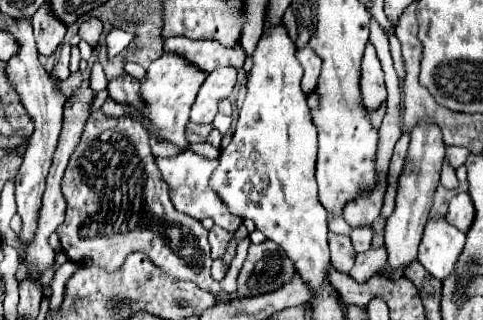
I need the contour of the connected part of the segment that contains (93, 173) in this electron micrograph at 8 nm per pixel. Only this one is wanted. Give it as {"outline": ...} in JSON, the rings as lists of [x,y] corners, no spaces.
{"outline":[[[105,114],[95,116],[93,122],[89,120],[89,132],[99,134],[81,134],[61,180],[67,212],[57,234],[63,252],[79,266],[99,266],[115,272],[129,252],[139,250],[169,276],[195,282],[213,294],[217,303],[229,302],[229,293],[211,278],[213,260],[207,230],[199,220],[177,212],[171,204],[143,124],[131,116],[119,120]]]}

